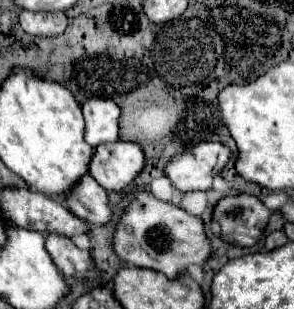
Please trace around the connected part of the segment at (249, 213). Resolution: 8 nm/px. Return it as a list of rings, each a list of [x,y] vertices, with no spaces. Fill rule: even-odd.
[[[239,194],[219,200],[213,212],[213,220],[221,226],[221,238],[235,246],[253,246],[263,236],[271,210],[257,196]],[[261,224],[261,236],[259,236]]]

